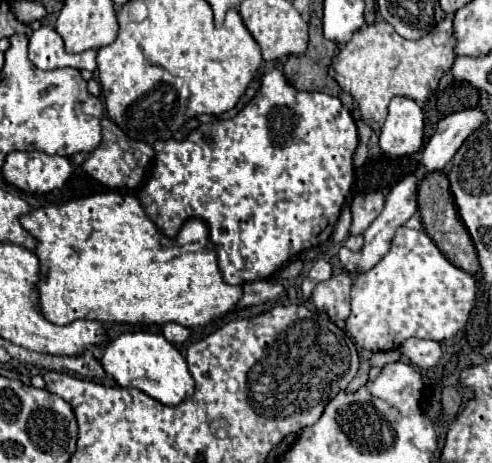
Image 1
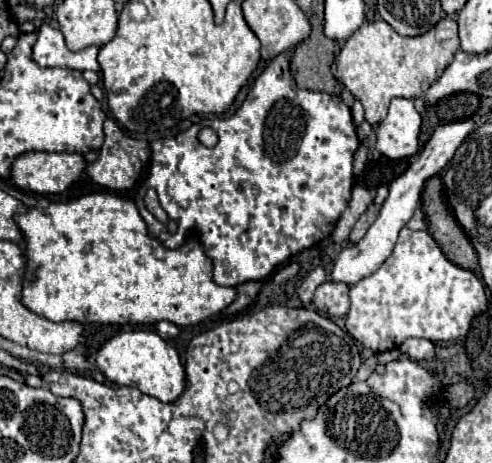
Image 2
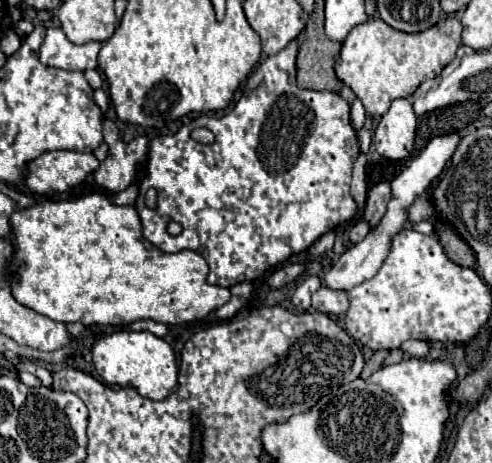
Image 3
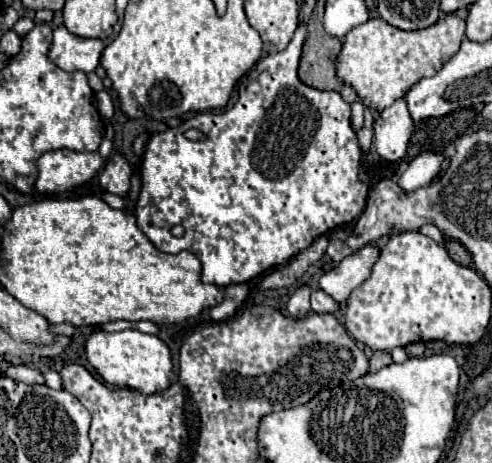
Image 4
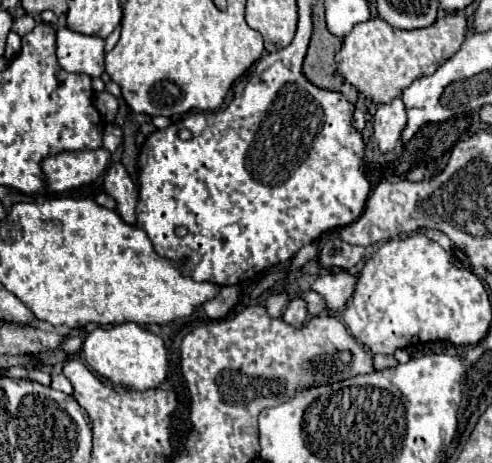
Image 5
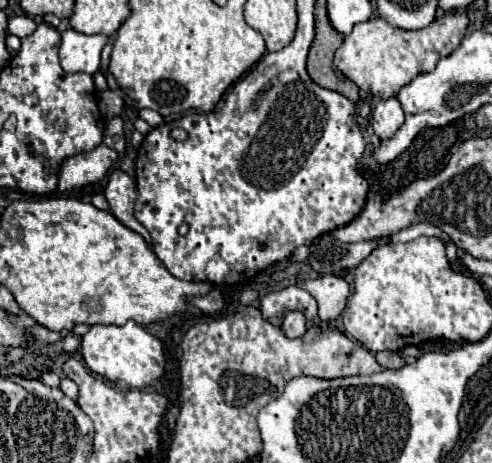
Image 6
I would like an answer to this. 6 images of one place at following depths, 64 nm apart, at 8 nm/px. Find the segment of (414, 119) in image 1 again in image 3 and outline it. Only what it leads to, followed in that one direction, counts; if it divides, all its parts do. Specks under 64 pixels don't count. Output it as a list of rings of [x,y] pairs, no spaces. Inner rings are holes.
[[[408,98],[392,102],[390,110],[380,118],[374,130],[374,148],[388,160],[408,158],[414,146],[416,114]]]

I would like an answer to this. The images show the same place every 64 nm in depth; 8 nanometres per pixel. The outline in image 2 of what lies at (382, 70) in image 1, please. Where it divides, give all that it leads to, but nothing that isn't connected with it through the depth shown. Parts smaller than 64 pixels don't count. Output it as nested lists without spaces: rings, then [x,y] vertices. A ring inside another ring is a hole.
[[[450,16],[440,20],[426,34],[414,38],[396,34],[384,20],[374,20],[364,22],[346,40],[332,72],[362,102],[366,120],[378,124],[386,116],[392,98],[418,98],[434,80],[438,80],[458,48],[458,24]]]

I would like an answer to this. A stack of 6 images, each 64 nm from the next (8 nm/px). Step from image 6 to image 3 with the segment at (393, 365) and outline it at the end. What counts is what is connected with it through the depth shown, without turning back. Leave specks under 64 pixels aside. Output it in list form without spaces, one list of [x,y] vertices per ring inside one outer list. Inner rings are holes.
[[[376,350],[376,352],[372,354],[372,358],[366,362],[366,366],[364,366],[360,378],[368,378],[370,374],[374,374],[374,372],[384,364],[384,360],[388,358],[388,354],[390,354],[388,350]]]

